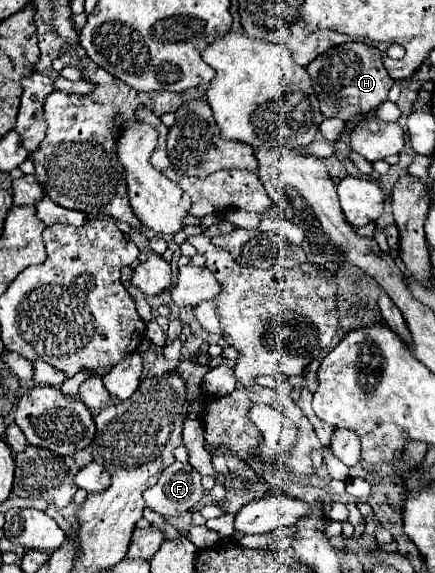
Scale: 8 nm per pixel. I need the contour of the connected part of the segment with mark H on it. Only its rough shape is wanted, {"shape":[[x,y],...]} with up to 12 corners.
{"shape":[[363,42],[307,66],[325,118],[373,112],[393,80]]}

